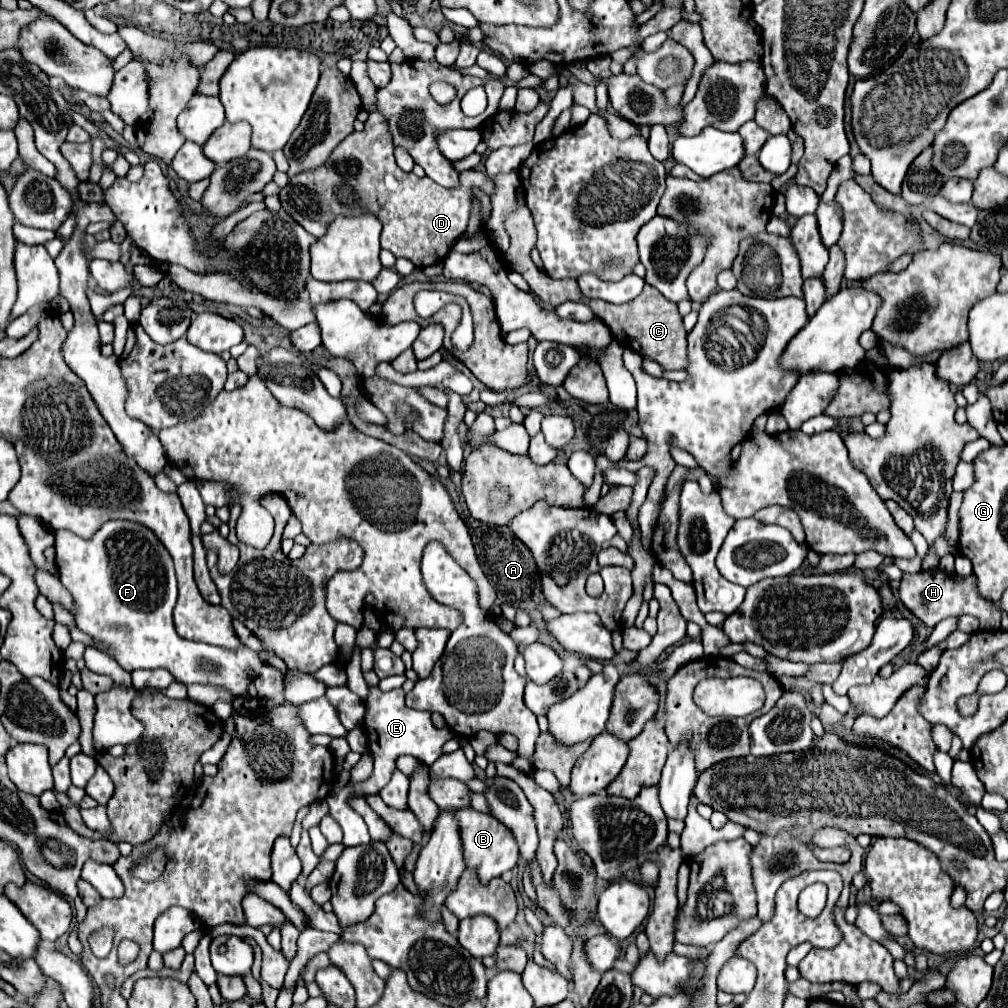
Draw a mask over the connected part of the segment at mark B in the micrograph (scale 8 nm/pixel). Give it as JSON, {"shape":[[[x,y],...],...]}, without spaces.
{"shape":[[[473,808],[457,810],[457,820],[459,820],[459,828],[461,828],[461,838],[463,838],[465,862],[467,862],[469,868],[477,870],[479,880],[483,884],[487,884],[491,878],[497,878],[503,872],[517,866],[517,862],[519,862],[519,846],[517,846],[517,840],[513,836],[513,832],[503,822],[499,822],[491,814],[477,812]]]}

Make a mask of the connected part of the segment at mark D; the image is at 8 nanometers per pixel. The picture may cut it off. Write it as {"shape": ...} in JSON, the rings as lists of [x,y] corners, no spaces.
{"shape":[[[353,62],[353,70],[349,74],[349,78],[355,82],[355,88],[359,90],[361,98],[363,98],[363,106],[371,106],[371,114],[365,122],[365,130],[363,132],[353,132],[349,134],[331,154],[331,158],[315,168],[315,170],[305,170],[297,176],[293,176],[289,180],[289,184],[285,188],[281,188],[279,198],[281,198],[281,206],[313,236],[321,238],[327,232],[329,222],[339,216],[351,216],[351,214],[361,214],[361,212],[375,212],[377,218],[383,224],[383,232],[381,232],[381,248],[393,252],[397,258],[407,258],[411,260],[417,268],[427,268],[433,264],[439,264],[451,250],[451,246],[465,234],[469,218],[471,218],[471,206],[473,200],[479,200],[473,194],[473,188],[481,188],[487,196],[491,196],[495,192],[495,182],[491,180],[491,176],[487,176],[485,172],[479,170],[465,170],[461,172],[461,186],[459,188],[443,188],[439,184],[435,184],[431,178],[417,178],[413,172],[403,172],[397,164],[395,164],[395,156],[393,156],[393,142],[387,130],[387,122],[383,116],[379,116],[379,112],[375,110],[375,84],[367,78],[365,74],[367,64],[365,62]]]}

